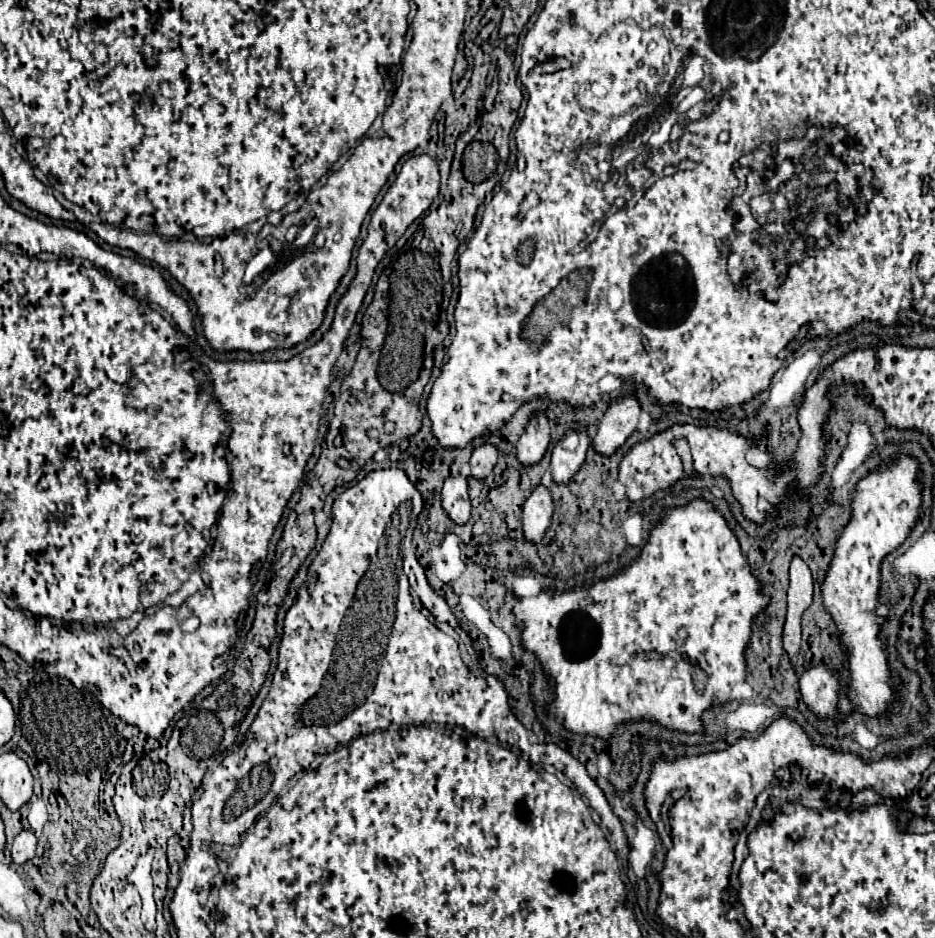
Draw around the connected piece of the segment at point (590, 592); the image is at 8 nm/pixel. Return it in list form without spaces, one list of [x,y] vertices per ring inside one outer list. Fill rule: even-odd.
[[[695,499],[687,507],[675,507],[675,509],[665,511],[663,521],[651,531],[649,541],[641,549],[639,559],[633,561],[627,569],[623,569],[619,575],[615,575],[611,579],[597,581],[589,589],[575,587],[573,591],[561,591],[561,593],[559,591],[541,591],[533,599],[511,595],[511,603],[513,603],[513,615],[523,629],[523,635],[521,635],[523,647],[531,649],[539,657],[545,673],[549,677],[553,677],[553,681],[555,681],[557,701],[553,701],[553,705],[549,705],[549,713],[563,727],[567,727],[575,733],[589,733],[595,737],[609,739],[615,735],[615,727],[619,723],[631,721],[631,719],[643,719],[643,717],[653,719],[665,727],[679,729],[679,731],[689,731],[689,733],[703,731],[703,723],[701,723],[703,711],[715,703],[721,705],[721,703],[729,701],[731,687],[737,681],[745,679],[745,643],[749,643],[749,627],[753,623],[753,615],[757,615],[757,611],[763,611],[765,603],[769,603],[769,599],[765,599],[765,595],[761,595],[761,591],[757,591],[757,579],[753,579],[753,573],[749,571],[749,563],[745,563],[739,543],[737,543],[733,531],[727,527],[725,519],[707,501]],[[651,651],[659,653],[661,659],[649,659],[647,653],[651,653]],[[697,665],[701,667],[701,673],[703,673],[701,683],[697,683]]]

